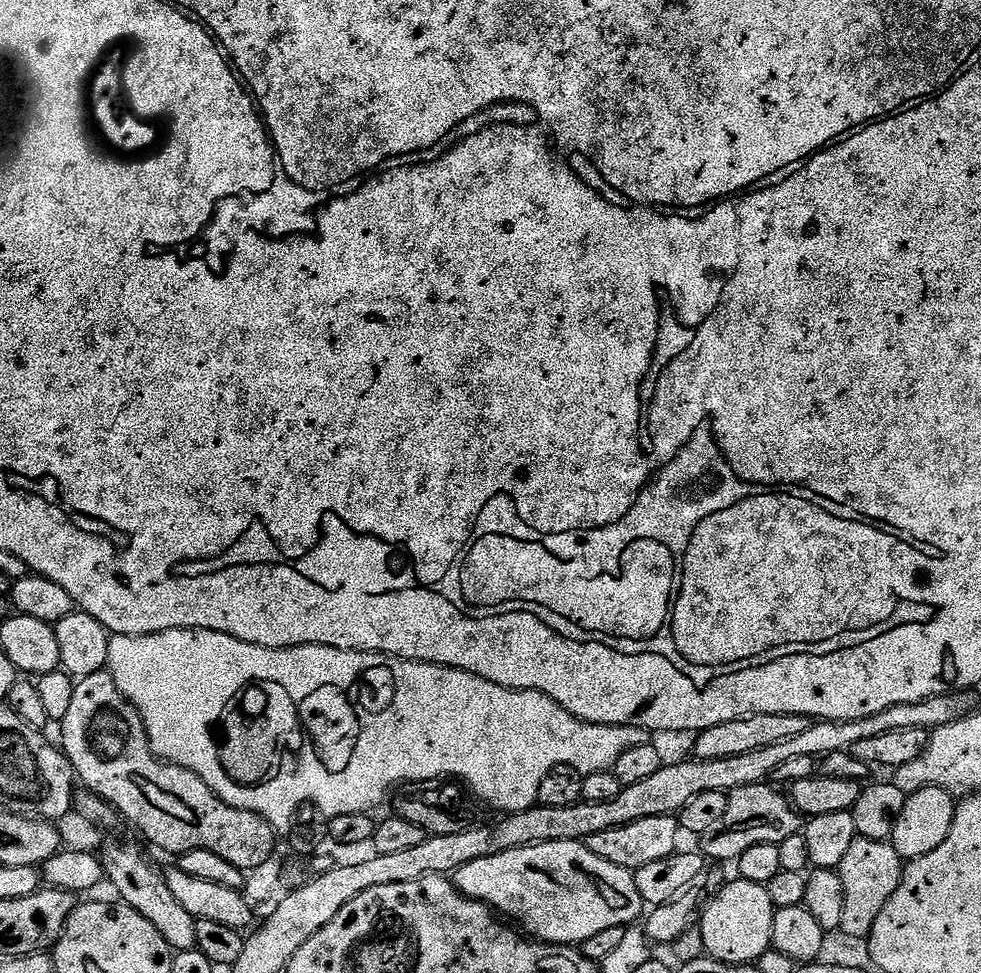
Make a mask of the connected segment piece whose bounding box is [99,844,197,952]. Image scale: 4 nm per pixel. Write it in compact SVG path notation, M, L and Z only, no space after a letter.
M108 844L99 857L104 865L107 883L116 887L120 895L117 897L123 903L142 914L142 918L146 918L146 922L150 922L150 926L154 926L154 930L158 930L158 934L162 934L162 938L166 938L166 942L176 952L191 952L195 949L197 920L178 903L174 894L170 894L170 886L163 871L159 872L132 844Z

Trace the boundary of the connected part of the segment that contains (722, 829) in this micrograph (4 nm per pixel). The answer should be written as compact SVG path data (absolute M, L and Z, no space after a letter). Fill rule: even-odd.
M765 782L754 786L742 786L742 790L728 793L726 818L722 818L719 828L706 830L706 834L698 840L703 855L709 861L732 860L736 862L742 854L746 854L746 850L750 850L750 846L780 845L786 842L786 838L801 835L802 817L800 813L792 807L791 799L785 793L783 796L771 787L776 789L771 783Z

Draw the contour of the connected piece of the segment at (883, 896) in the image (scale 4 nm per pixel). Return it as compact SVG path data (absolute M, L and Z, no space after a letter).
M856 839L838 869L842 878L842 891L846 894L846 914L842 914L840 927L843 935L863 941L872 933L874 922L878 922L878 914L882 914L894 890L898 890L898 882L902 882L904 865L905 861L900 859L898 850L894 850L889 841Z

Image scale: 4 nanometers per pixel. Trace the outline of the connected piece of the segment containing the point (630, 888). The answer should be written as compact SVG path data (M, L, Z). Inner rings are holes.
M578 840L535 844L466 862L466 866L454 873L454 883L469 900L481 900L501 917L517 920L528 931L525 933L529 937L546 944L579 946L594 938L594 934L602 934L602 930L636 924L635 875L627 868L614 866L614 862L606 862L587 843Z

